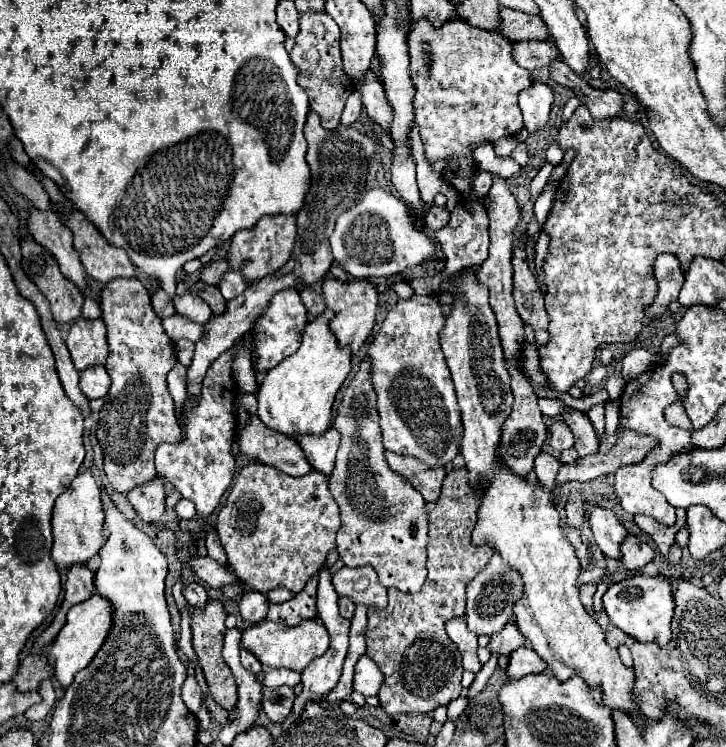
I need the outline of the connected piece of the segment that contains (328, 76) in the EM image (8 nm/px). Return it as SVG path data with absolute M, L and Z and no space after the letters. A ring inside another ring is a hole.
M326 12L300 18L300 32L290 52L290 60L298 70L298 86L304 88L310 98L310 110L314 110L322 118L322 126L326 130L336 130L340 126L340 114L344 110L344 104L354 92L354 84L342 70L340 28Z

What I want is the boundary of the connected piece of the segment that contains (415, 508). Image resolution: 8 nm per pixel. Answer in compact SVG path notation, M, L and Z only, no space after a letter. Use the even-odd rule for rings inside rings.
M364 356L354 380L346 388L332 426L342 434L336 466L328 478L330 492L340 508L340 520L342 520L342 528L338 530L336 536L336 548L340 558L344 560L346 566L366 566L366 564L374 566L380 584L384 588L398 588L408 594L420 592L426 580L428 514L424 510L422 496L406 480L400 480L400 476L396 476L396 472L392 472L384 460L384 446L378 426L378 412L376 412L376 392L372 386L372 362L368 360L368 356Z

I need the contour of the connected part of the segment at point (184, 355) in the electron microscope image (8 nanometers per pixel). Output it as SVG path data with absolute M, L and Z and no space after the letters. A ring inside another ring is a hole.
M178 340L174 344L174 348L176 348L178 362L188 368L188 364L192 362L192 356L194 356L194 342L190 342L190 340Z

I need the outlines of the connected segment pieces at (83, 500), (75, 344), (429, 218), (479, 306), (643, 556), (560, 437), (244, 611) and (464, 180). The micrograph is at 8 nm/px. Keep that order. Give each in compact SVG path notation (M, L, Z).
M92 472L78 474L70 488L58 496L52 514L52 532L54 532L54 548L52 560L58 568L70 568L74 564L86 564L106 542L104 532L104 512L100 506L100 486L94 480Z
M78 318L66 336L66 346L70 350L72 362L76 370L84 370L88 366L106 364L108 360L108 342L106 342L106 326L102 318L84 320Z
M440 206L430 208L430 210L426 212L426 216L424 216L426 228L428 228L430 232L436 232L436 230L444 228L444 226L448 224L448 216L450 216L450 214L448 214L446 208L440 208Z
M468 272L454 282L452 294L456 296L454 310L448 314L446 326L440 332L440 344L462 410L464 438L460 442L460 454L466 460L468 480L472 486L484 486L472 544L492 546L520 574L524 592L514 604L516 628L530 648L544 658L554 678L564 682L572 674L582 676L588 688L602 688L604 706L628 714L642 730L646 718L634 694L636 674L622 664L618 650L606 642L604 630L580 602L580 588L576 584L582 570L580 560L576 558L574 546L562 534L560 514L554 508L552 496L540 484L528 484L526 478L514 474L500 462L498 446L506 416L512 412L512 392L496 318L488 304L488 288L478 284L476 276Z
M628 536L620 544L620 552L622 552L622 558L620 558L622 568L632 570L632 572L642 570L654 558L652 546L648 542L642 542L642 540L634 538L634 536Z
M554 422L550 426L550 446L552 446L552 450L554 450L556 456L560 452L564 452L566 448L572 448L574 446L572 430L564 422Z
M250 590L242 596L240 616L242 616L244 622L260 624L260 622L266 620L266 614L268 614L268 600L266 600L264 594Z
M426 16L410 20L408 32L408 52L410 52L410 76L414 82L414 120L420 126L420 138L424 144L426 160L432 164L436 160L446 160L442 170L444 180L454 186L464 196L472 194L472 182L478 172L474 150L482 144L494 144L498 138L516 136L522 130L522 116L518 108L518 92L528 88L534 80L532 74L520 68L512 56L512 46L504 34L498 30L482 30L470 26L462 18L450 18L442 28L434 28Z

